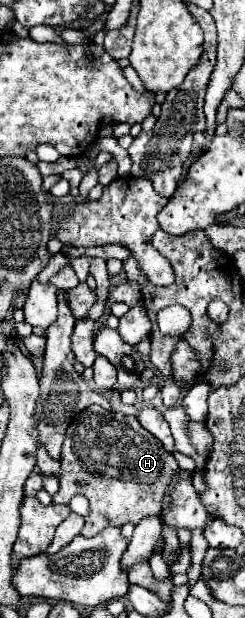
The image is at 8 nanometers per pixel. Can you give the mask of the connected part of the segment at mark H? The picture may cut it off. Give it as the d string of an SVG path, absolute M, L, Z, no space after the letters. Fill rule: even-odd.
M89 405L67 427L61 453L63 477L53 503L69 503L77 493L89 499L91 509L85 517L83 537L95 537L107 527L123 527L125 523L137 525L141 519L161 513L163 493L177 467L173 455L139 425L137 417Z

